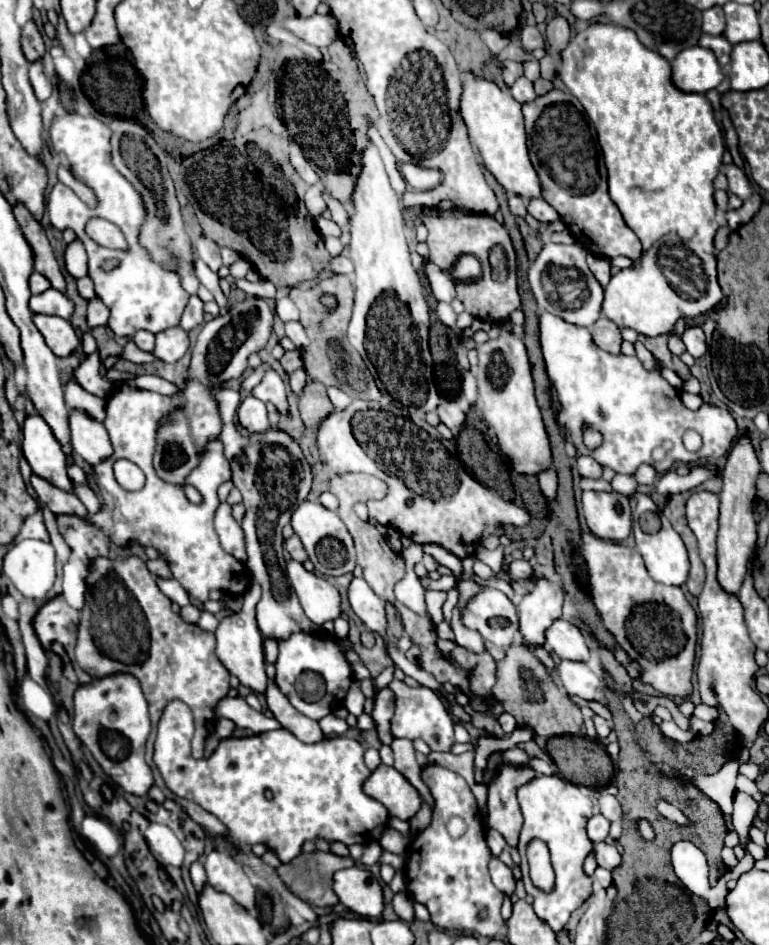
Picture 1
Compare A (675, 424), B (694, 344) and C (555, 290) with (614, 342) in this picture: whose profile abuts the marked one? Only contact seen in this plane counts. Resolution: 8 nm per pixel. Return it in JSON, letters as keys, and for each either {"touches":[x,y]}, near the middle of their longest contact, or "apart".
{"A":{"touches":[599,346]},"B":"apart","C":{"touches":[596,321]}}

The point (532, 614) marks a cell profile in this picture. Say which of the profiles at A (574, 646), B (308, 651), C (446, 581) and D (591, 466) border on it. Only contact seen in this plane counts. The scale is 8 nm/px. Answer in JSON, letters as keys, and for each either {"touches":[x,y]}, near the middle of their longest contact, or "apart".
{"A":{"touches":[547,630]},"B":"apart","C":"apart","D":"apart"}

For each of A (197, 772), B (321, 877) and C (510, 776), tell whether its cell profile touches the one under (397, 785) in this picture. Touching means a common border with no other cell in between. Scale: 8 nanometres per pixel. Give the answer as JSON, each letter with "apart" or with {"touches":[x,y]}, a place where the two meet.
{"A":{"touches":[373,797]},"B":"apart","C":"apart"}

